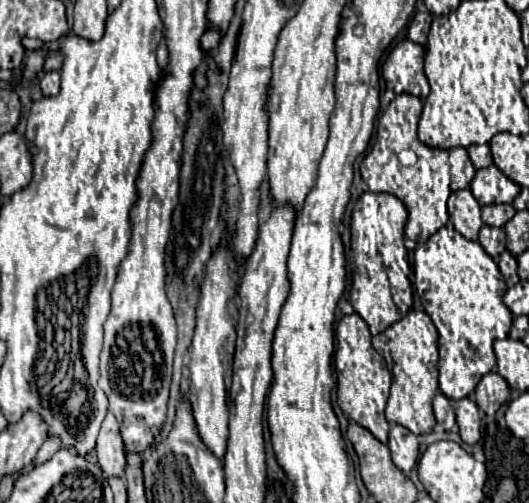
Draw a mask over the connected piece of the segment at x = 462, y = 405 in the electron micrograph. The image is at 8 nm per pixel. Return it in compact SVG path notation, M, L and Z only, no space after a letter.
M473 398L453 400L453 408L457 414L461 440L467 444L477 444L481 438L481 418L479 418L479 408L475 400Z

